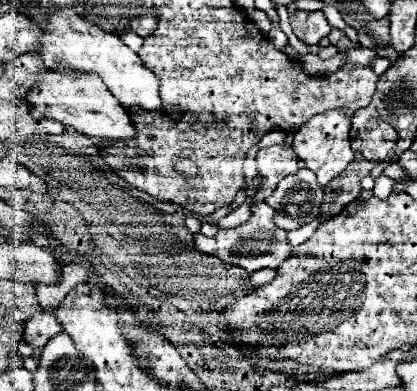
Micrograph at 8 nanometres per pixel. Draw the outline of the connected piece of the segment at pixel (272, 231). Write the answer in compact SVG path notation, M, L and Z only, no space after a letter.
M256 203L252 207L252 217L234 229L220 229L214 237L206 237L202 233L196 233L194 245L198 251L208 253L208 255L216 255L230 265L240 265L248 273L254 273L264 267L278 269L280 263L284 263L292 255L290 243L286 239L286 231L278 229L274 225L274 209L270 209L270 205L266 205L266 203Z

